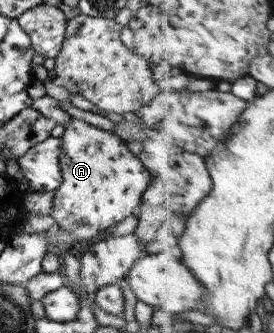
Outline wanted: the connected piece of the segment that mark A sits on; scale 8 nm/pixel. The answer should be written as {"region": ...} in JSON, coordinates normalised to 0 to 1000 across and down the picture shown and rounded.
{"region":[[[263,351],[226,381],[234,396],[215,411],[212,468],[223,547],[197,571],[179,646],[197,658],[201,682],[237,694],[266,724],[314,724],[358,694],[496,640],[558,508],[551,480],[515,450],[496,444],[474,459],[460,447],[431,417],[431,396],[372,393]]]}

